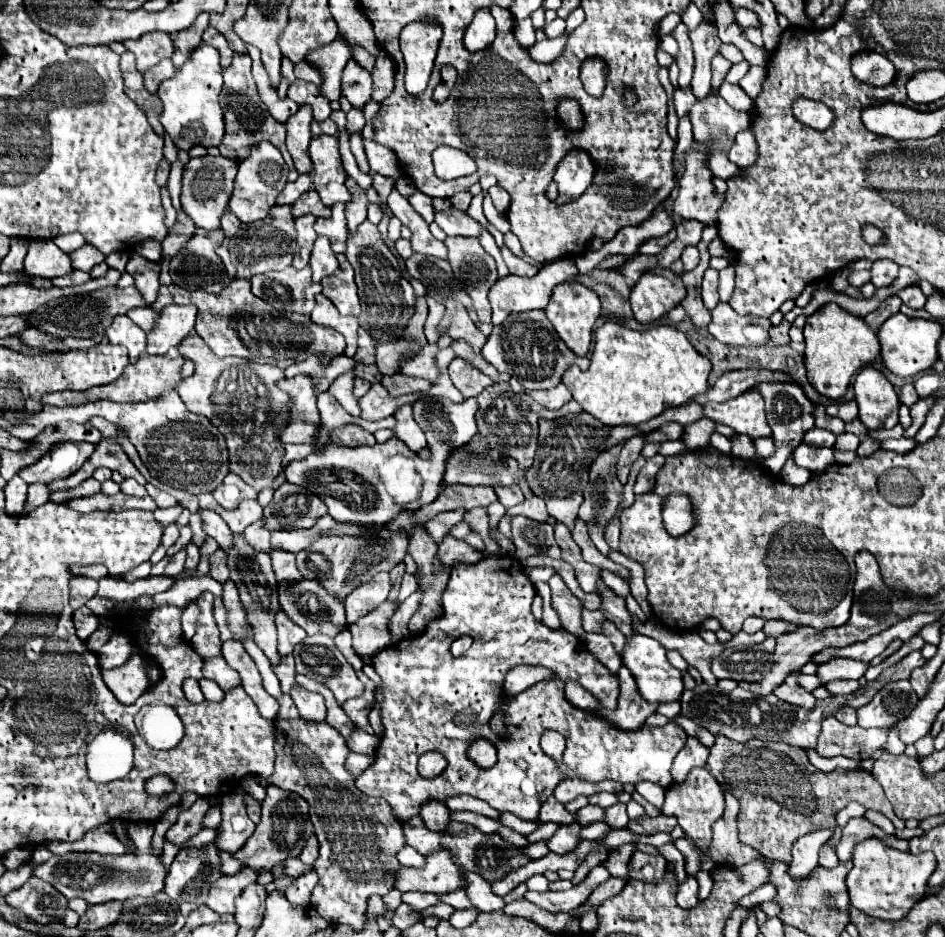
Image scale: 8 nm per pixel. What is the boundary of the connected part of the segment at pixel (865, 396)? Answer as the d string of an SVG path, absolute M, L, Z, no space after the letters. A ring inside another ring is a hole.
M862 368L854 380L854 394L858 402L858 418L868 430L894 428L898 424L898 394L882 372L876 368Z

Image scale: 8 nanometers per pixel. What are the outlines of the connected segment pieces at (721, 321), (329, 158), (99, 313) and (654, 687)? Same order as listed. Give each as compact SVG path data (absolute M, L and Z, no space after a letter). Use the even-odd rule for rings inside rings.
M720 302L712 312L712 322L708 332L724 344L742 344L742 346L760 346L770 340L770 320L740 316L732 310L730 304Z
M334 136L314 138L310 144L310 158L314 164L312 182L320 194L324 206L332 208L338 202L348 202L350 192L346 188L346 172L338 152L338 140Z
M134 286L130 288L100 288L90 294L78 294L78 296L68 296L68 298L58 298L48 302L46 306L36 308L26 316L28 326L38 328L40 332L54 336L54 338L92 338L94 334L104 334L104 330L112 324L114 316L126 314L134 306L144 306L144 300Z
M638 632L632 634L632 642L626 640L624 644L624 650L620 652L622 656L622 664L632 672L634 680L636 680L636 686L638 686L638 692L642 694L642 698L646 698L648 702L656 702L656 704L666 704L666 702L674 702L680 698L684 686L682 686L682 676L680 672L670 666L668 658L666 658L666 648L656 642L654 638L648 638L648 636L642 636Z

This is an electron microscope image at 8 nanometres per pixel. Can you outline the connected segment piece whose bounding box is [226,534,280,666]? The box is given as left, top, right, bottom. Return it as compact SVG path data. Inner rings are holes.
M236 534L236 542L232 544L232 550L226 550L226 556L228 556L230 580L238 586L240 602L248 610L248 620L254 628L254 642L268 656L272 666L276 666L280 662L276 650L276 624L274 624L274 616L278 612L278 582L270 566L270 556L266 552L252 550L252 546L244 542L244 534Z

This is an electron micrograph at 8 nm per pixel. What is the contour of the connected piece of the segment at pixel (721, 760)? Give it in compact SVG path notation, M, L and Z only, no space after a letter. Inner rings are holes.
M724 736L716 738L716 744L710 748L710 758L708 758L708 766L712 776L718 780L718 784L722 786L724 792L730 792L738 798L740 802L740 814L738 814L738 830L740 830L740 842L756 848L762 856L766 856L768 860L782 860L782 862L790 862L790 848L792 844L802 836L802 834L810 834L816 830L824 830L824 828L834 828L836 824L836 814L848 806L850 802L858 802L864 808L872 808L876 812L882 812L888 820L892 820L892 824L900 830L904 828L904 820L896 818L892 804L888 802L888 798L884 796L882 786L874 780L874 776L866 770L834 770L834 772L820 772L816 770L808 758L806 752L802 748L792 748L792 746L784 746L782 752L776 750L748 750L744 744L736 744Z

